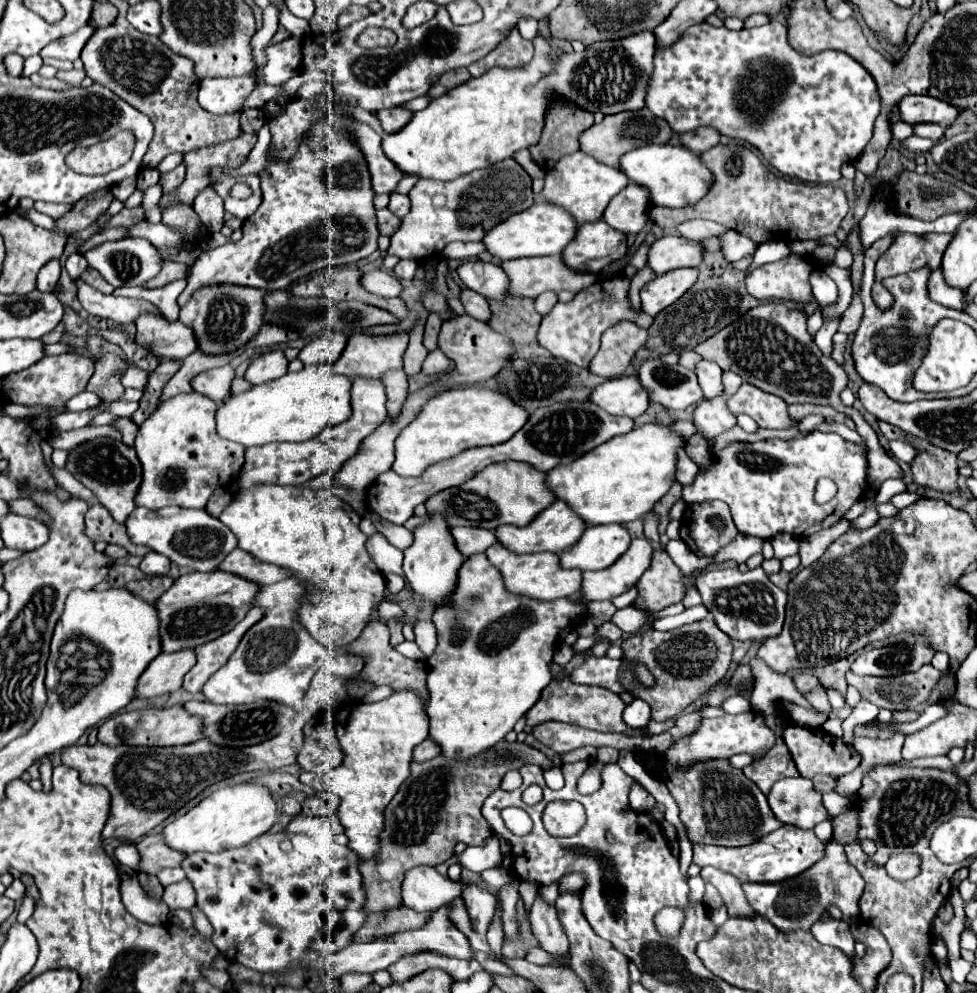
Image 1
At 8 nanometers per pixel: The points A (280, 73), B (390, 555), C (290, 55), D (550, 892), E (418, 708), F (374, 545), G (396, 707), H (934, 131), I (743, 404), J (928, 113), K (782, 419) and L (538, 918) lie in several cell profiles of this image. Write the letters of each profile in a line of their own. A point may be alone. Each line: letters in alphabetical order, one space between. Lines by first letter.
A C
B F
D
E G
H
I K
J
L

